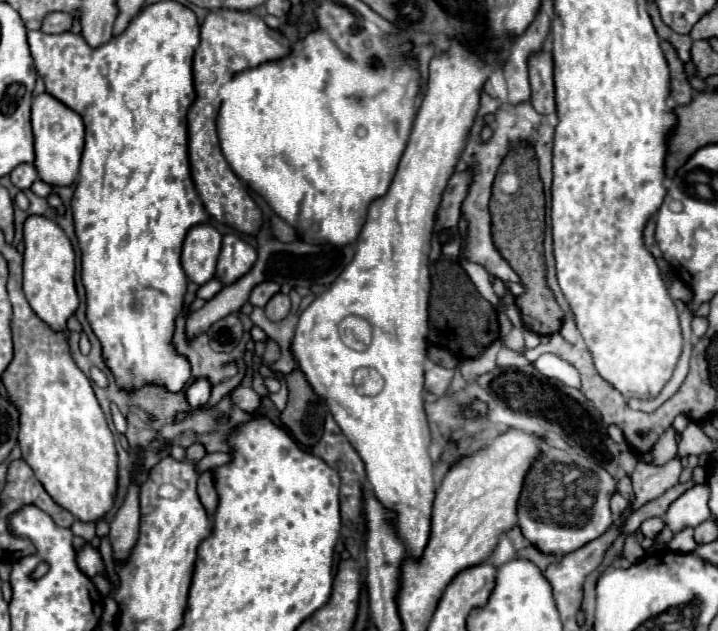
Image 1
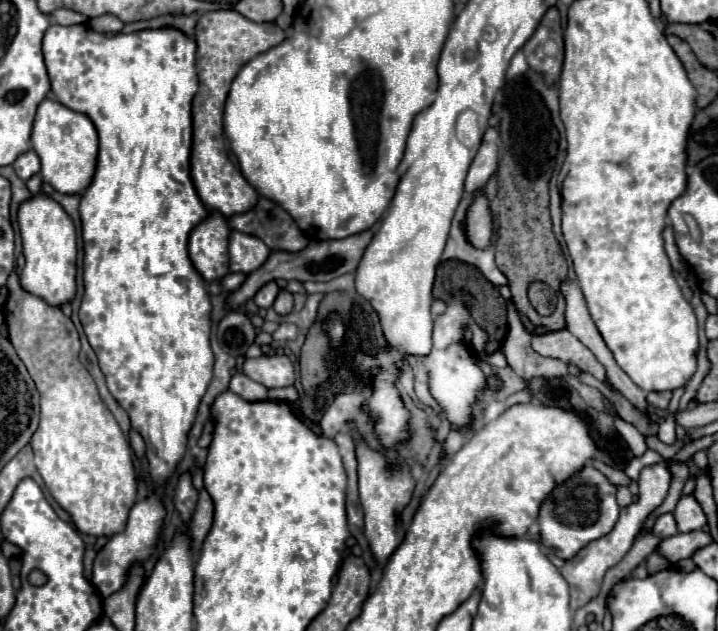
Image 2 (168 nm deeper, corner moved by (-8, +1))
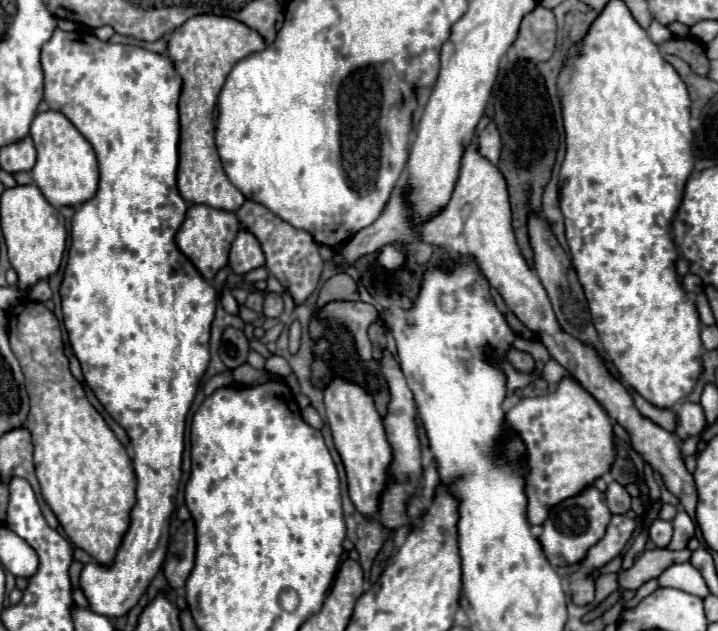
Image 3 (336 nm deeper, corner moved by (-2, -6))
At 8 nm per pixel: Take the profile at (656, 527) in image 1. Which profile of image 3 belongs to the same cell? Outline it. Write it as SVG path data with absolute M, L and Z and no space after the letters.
M658 518L658 520L652 522L648 534L650 534L650 540L652 540L658 548L666 548L666 546L670 544L670 540L672 540L672 524Z

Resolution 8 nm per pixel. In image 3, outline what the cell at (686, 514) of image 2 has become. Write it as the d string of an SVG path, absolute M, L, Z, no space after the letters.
M680 510L676 514L676 518L672 520L672 524L674 524L674 538L668 544L668 548L670 550L682 550L682 548L686 548L688 540L694 536L696 526L694 526L694 522L690 520L690 516L684 510Z

